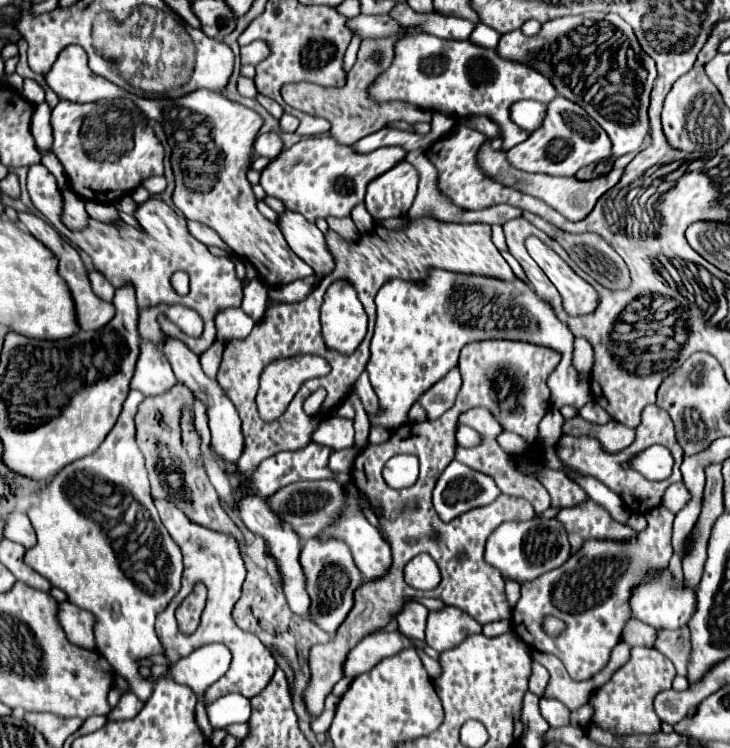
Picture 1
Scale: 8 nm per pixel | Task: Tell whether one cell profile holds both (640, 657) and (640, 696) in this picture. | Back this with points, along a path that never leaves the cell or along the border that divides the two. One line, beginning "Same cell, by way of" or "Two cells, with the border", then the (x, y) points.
Same cell, by way of (651, 675)

